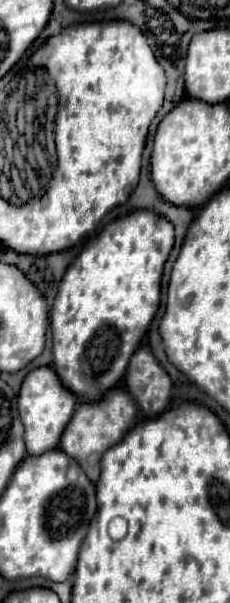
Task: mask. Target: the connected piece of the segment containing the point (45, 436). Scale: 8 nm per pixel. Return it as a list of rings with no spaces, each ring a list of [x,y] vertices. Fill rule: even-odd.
[[[36,367],[24,377],[18,393],[18,413],[24,425],[26,451],[30,455],[40,455],[44,451],[58,447],[60,435],[68,425],[76,403],[78,403],[78,397],[74,397],[74,393],[70,393],[62,385],[62,381],[58,381],[58,375],[54,373],[52,367]]]

